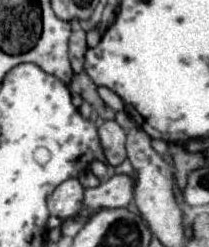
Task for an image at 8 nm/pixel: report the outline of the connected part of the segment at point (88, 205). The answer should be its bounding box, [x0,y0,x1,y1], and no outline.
[80,175,134,221]

